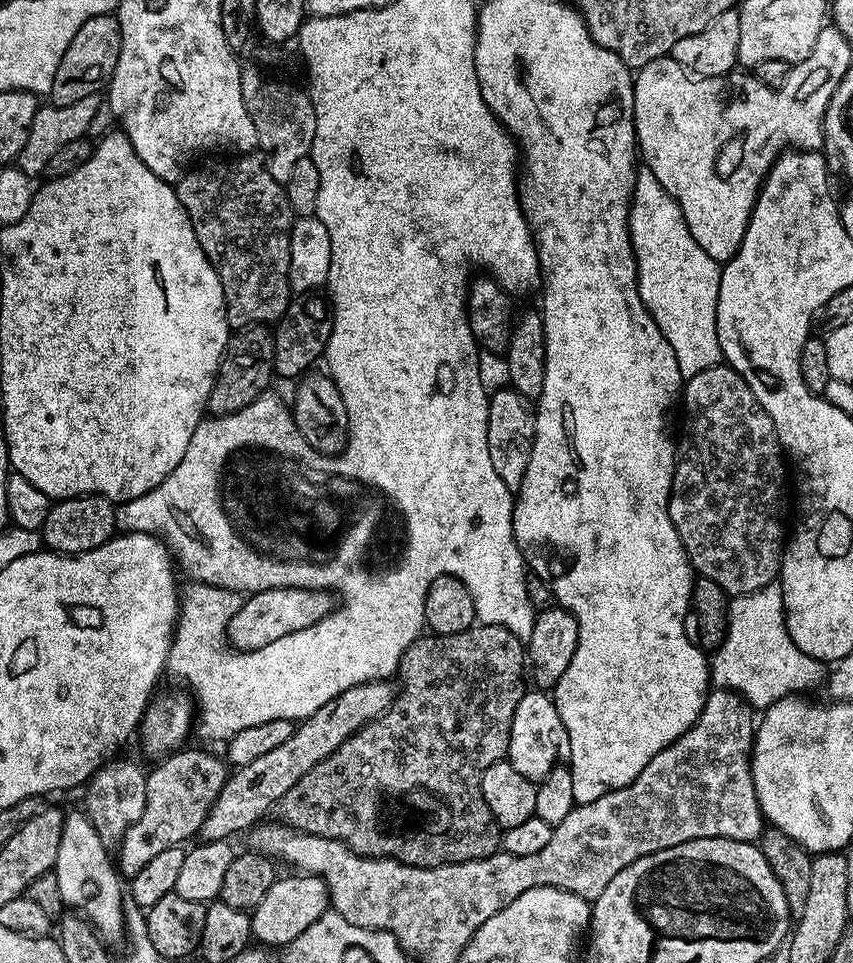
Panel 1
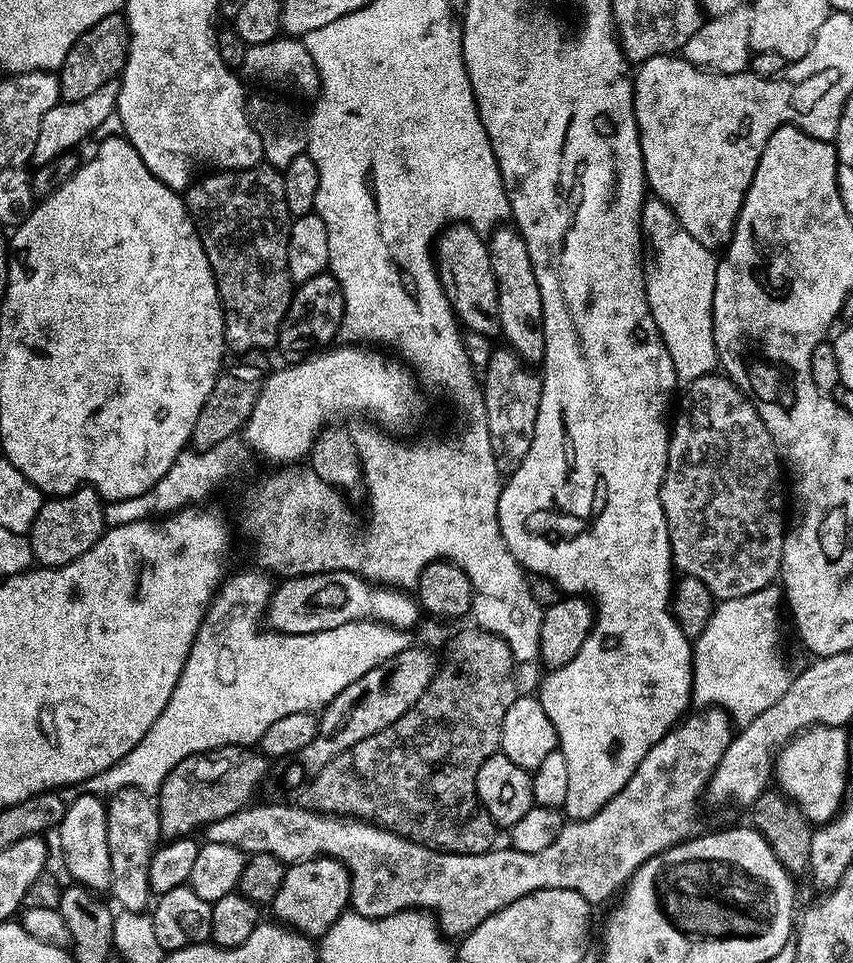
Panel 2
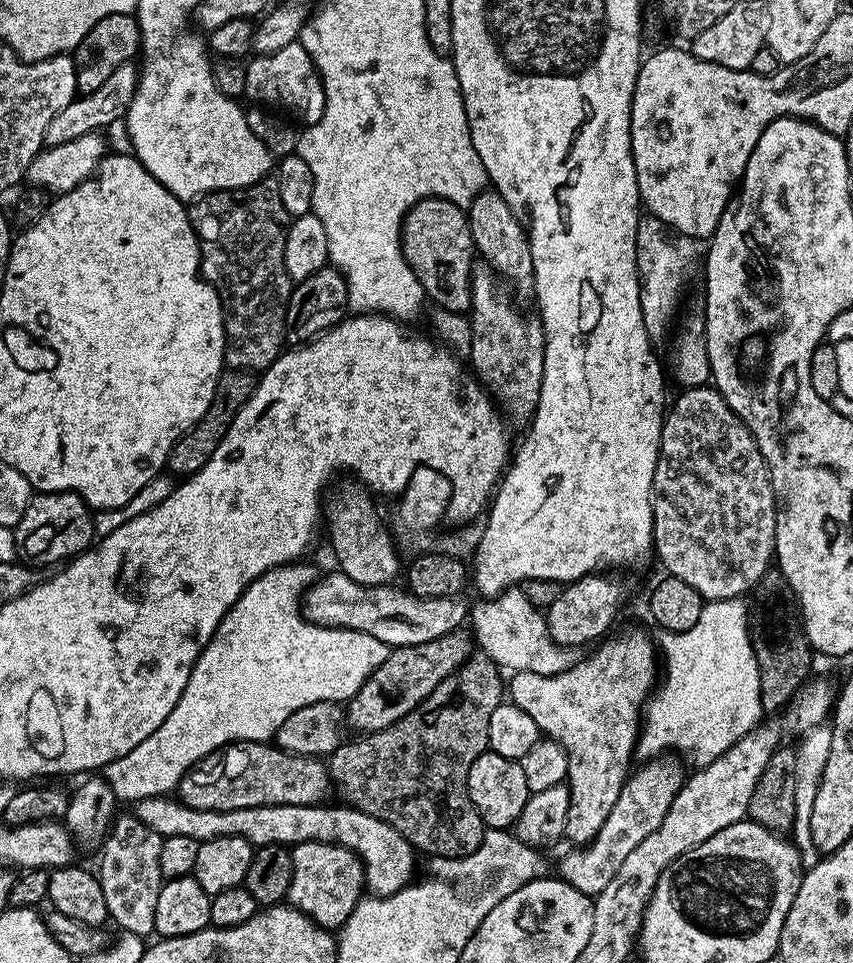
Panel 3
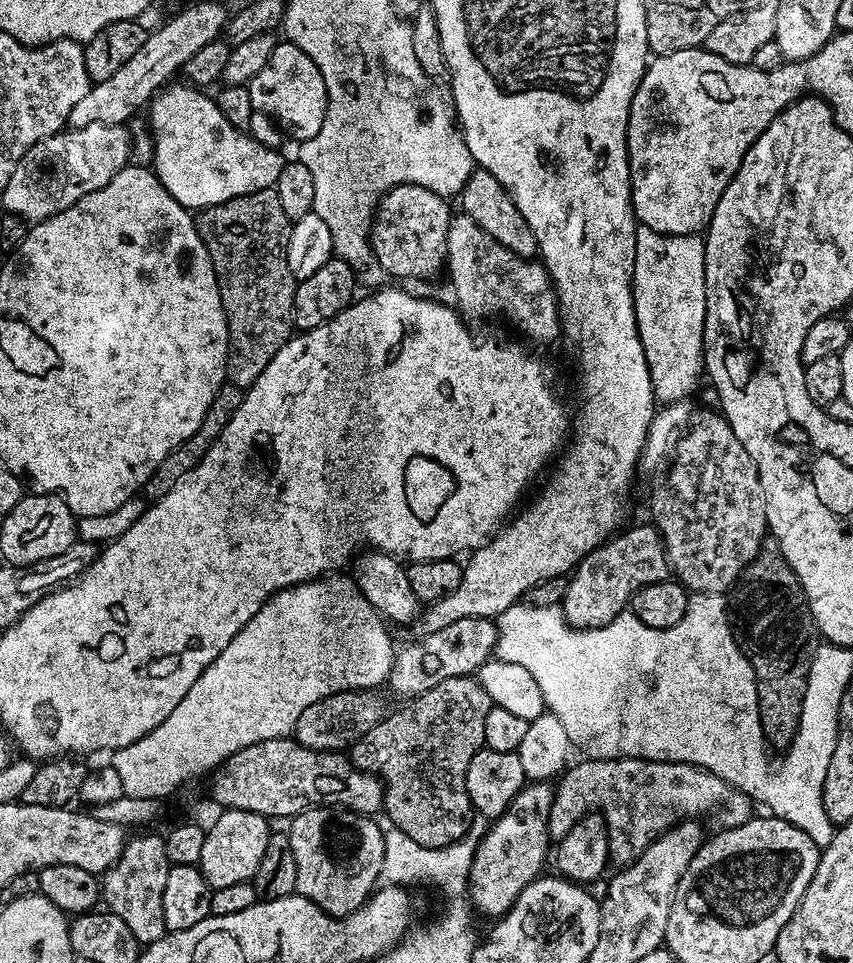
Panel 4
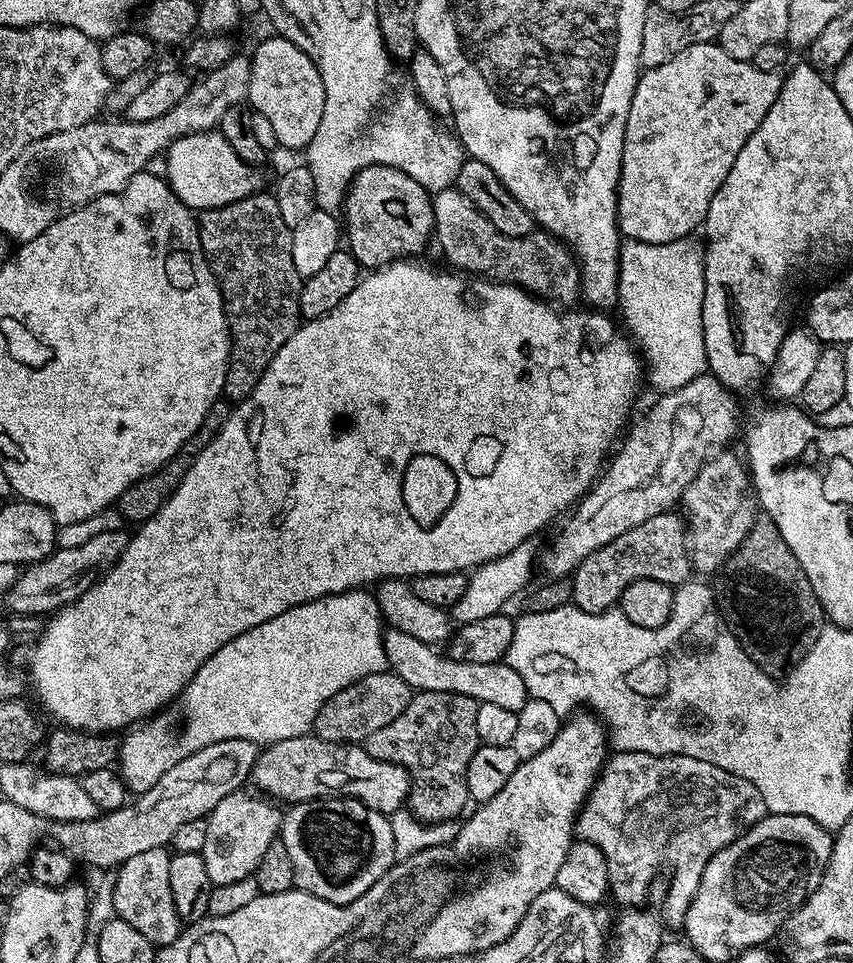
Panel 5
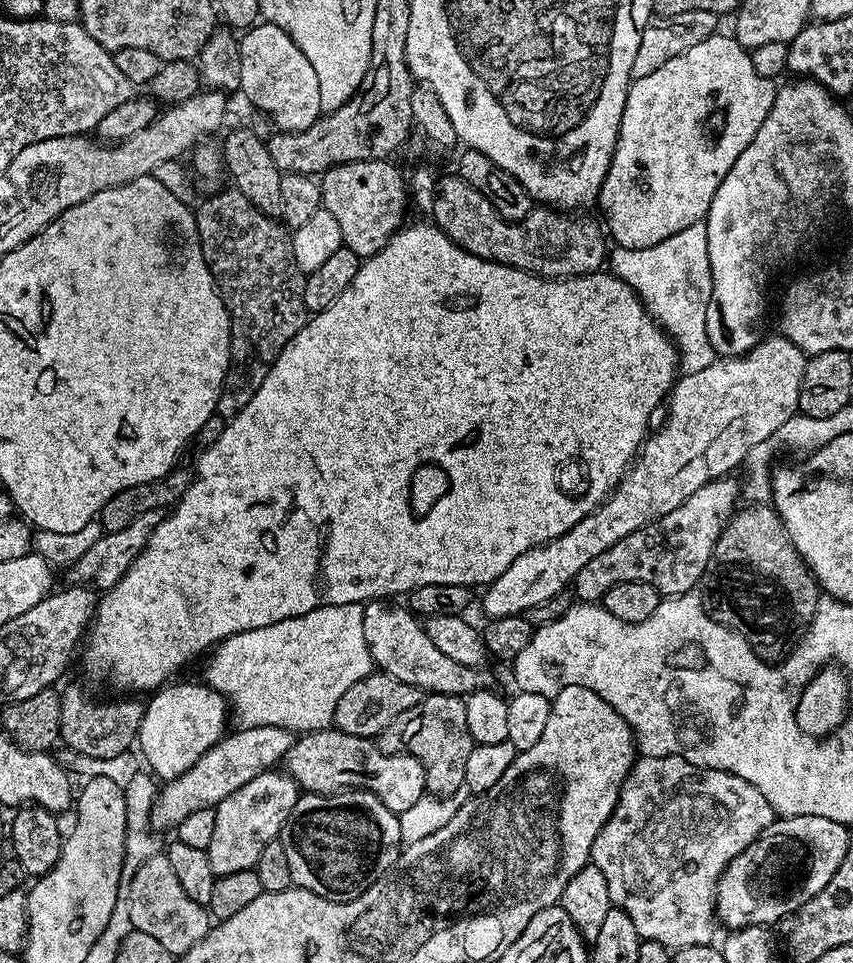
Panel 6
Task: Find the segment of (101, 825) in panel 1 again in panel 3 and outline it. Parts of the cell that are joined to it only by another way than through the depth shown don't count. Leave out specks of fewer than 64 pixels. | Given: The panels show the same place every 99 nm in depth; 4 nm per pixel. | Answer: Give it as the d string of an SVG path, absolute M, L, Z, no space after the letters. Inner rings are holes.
M120 814L113 819L102 843L104 849L100 852L98 875L111 923L116 923L120 932L151 937L156 930L154 906L158 906L158 894L165 881L162 874L164 837L150 830L150 826L146 826L146 822L139 820L135 814Z

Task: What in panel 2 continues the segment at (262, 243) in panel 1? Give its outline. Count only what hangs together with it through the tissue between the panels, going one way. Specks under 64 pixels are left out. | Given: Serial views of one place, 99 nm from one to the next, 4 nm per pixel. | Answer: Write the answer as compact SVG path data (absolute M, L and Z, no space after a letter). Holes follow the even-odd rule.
M257 166L237 172L216 170L201 175L187 189L184 201L203 249L206 250L216 292L220 295L220 309L224 311L225 345L231 351L233 348L236 354L275 349L294 291L294 281L288 273L290 226L294 217L289 214L286 203L283 175L271 166Z

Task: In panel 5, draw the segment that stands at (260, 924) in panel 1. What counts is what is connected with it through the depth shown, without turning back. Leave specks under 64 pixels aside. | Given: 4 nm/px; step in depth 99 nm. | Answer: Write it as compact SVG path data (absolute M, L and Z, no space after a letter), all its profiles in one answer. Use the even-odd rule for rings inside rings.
M321 798L319 800L311 800L305 804L293 804L283 813L279 839L283 840L286 851L290 853L290 858L294 861L296 888L301 892L309 892L318 898L322 898L326 902L334 902L335 904L349 904L358 898L362 898L362 894L366 894L366 890L370 890L370 886L374 886L374 882L378 882L378 878L382 878L382 874L386 874L391 870L393 864L395 864L398 859L391 819L389 819L385 813L374 810L370 806L366 806L361 800Z

